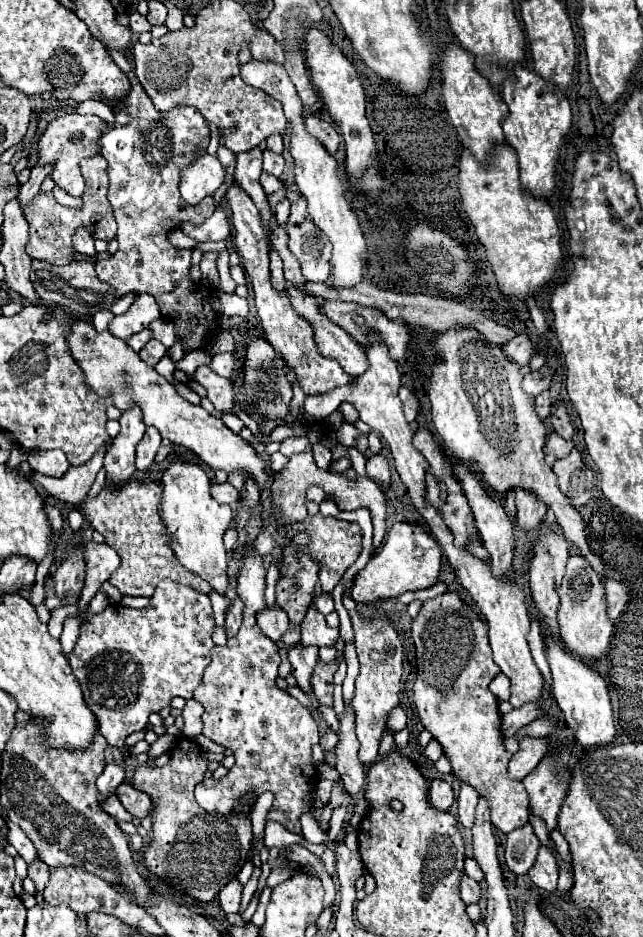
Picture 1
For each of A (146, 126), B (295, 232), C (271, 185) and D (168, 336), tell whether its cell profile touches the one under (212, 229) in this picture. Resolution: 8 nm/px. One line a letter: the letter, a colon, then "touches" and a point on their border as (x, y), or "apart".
A: touches (198, 222)
B: apart
C: apart
D: apart

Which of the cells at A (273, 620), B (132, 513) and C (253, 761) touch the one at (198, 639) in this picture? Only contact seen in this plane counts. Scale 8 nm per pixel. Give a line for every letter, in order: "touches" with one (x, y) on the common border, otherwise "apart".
A: apart
B: touches (179, 583)
C: touches (204, 670)

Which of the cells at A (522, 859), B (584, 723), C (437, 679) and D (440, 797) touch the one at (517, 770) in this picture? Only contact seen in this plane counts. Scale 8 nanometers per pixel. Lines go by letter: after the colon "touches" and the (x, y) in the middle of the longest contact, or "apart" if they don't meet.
A: apart
B: apart
C: touches (507, 772)
D: apart

